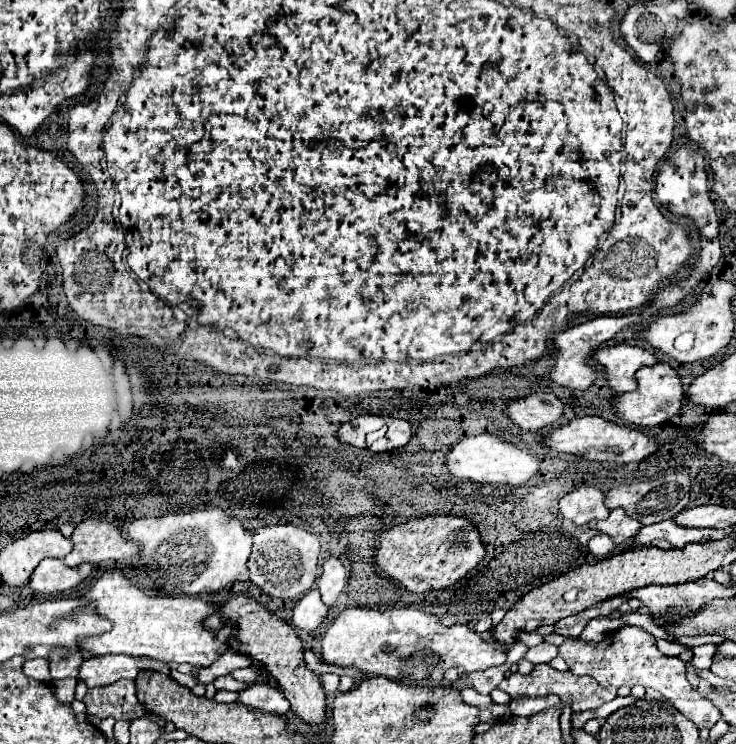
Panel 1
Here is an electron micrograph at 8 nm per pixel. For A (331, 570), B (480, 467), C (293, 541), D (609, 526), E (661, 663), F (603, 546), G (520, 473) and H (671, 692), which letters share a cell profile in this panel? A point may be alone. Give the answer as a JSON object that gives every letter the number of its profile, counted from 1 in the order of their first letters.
{"A":1,"B":2,"C":3,"D":4,"E":5,"F":6,"G":2,"H":5}

